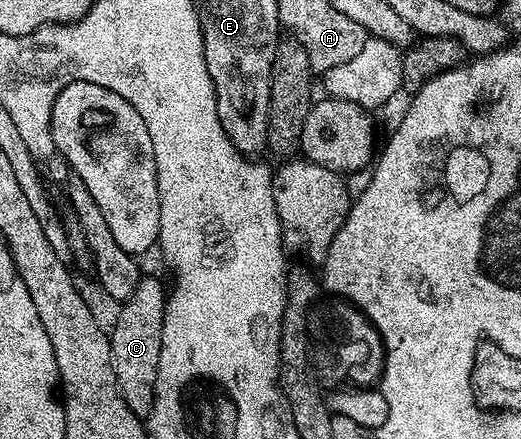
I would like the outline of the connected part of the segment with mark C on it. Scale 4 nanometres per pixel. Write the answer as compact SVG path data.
M140 276L136 289L122 302L120 309L123 310L115 321L115 330L112 328L109 333L111 362L119 384L119 393L140 419L150 414L155 402L157 367L161 363L161 335L167 302L166 290L163 291L163 285L157 278Z

